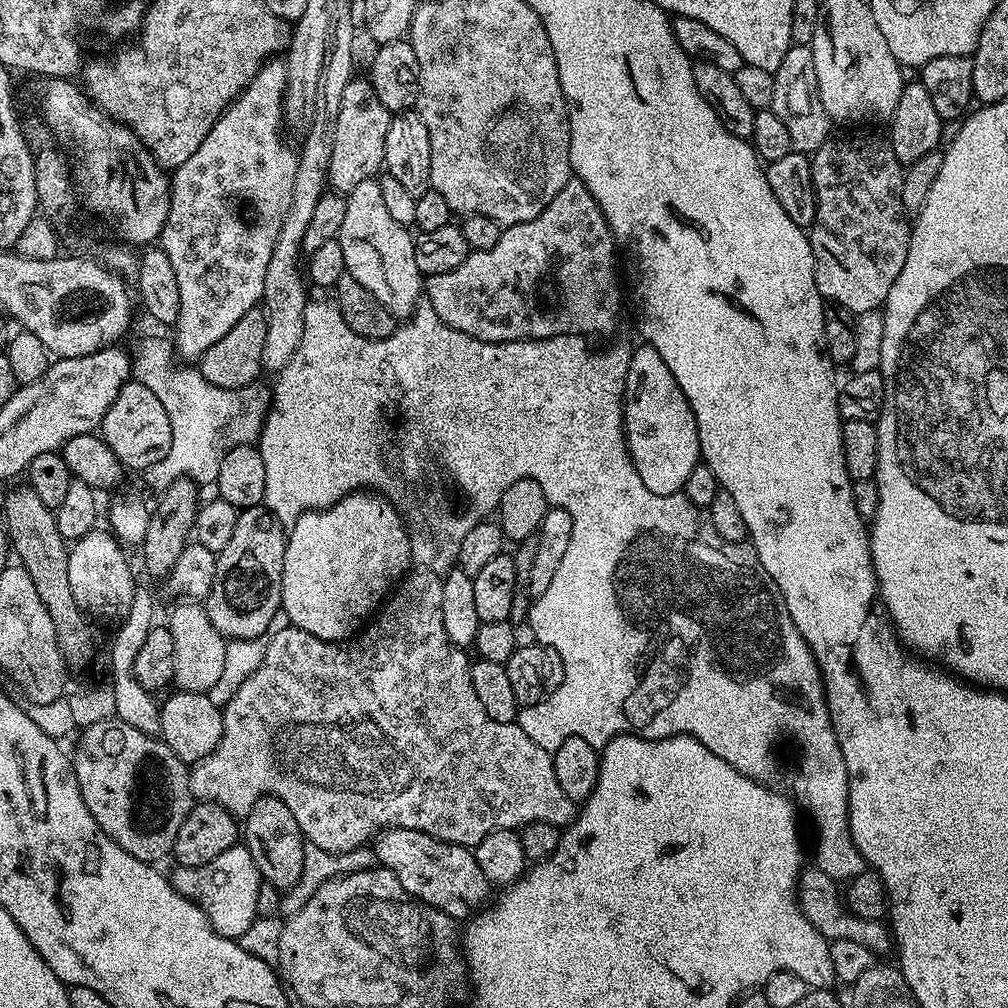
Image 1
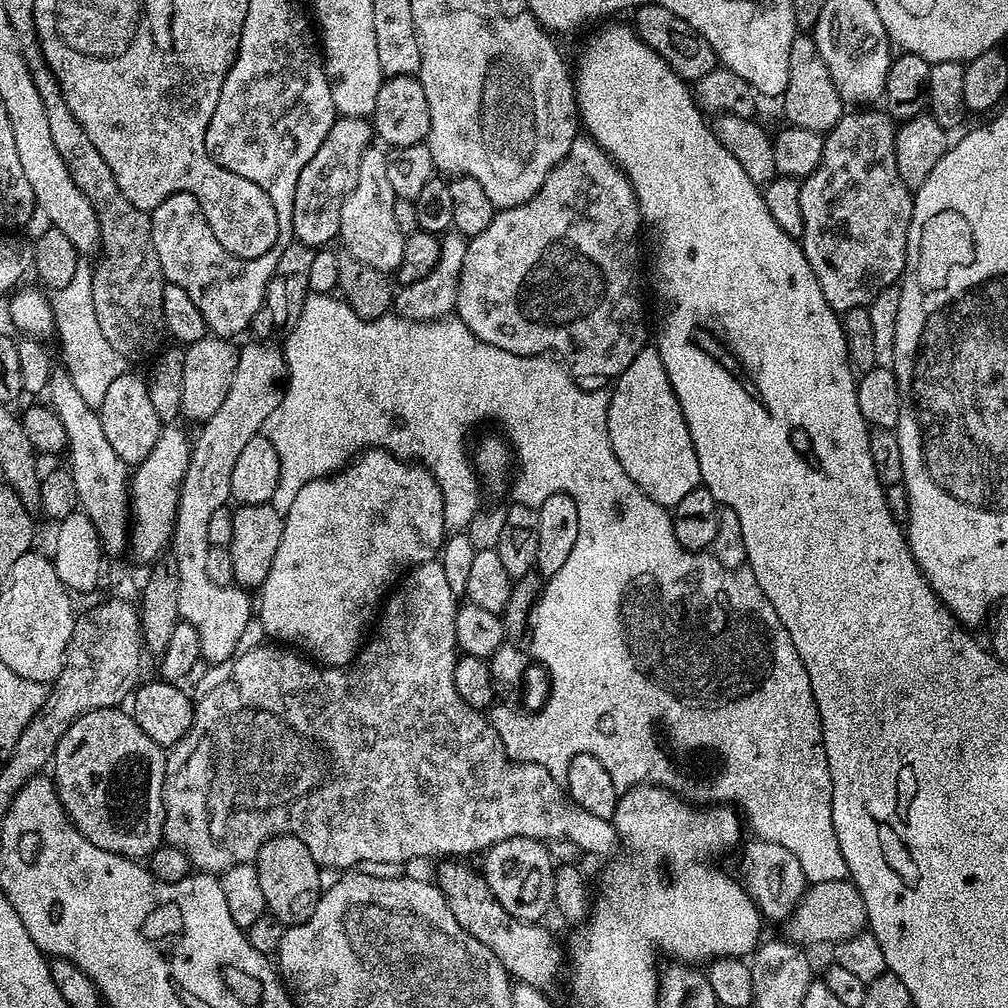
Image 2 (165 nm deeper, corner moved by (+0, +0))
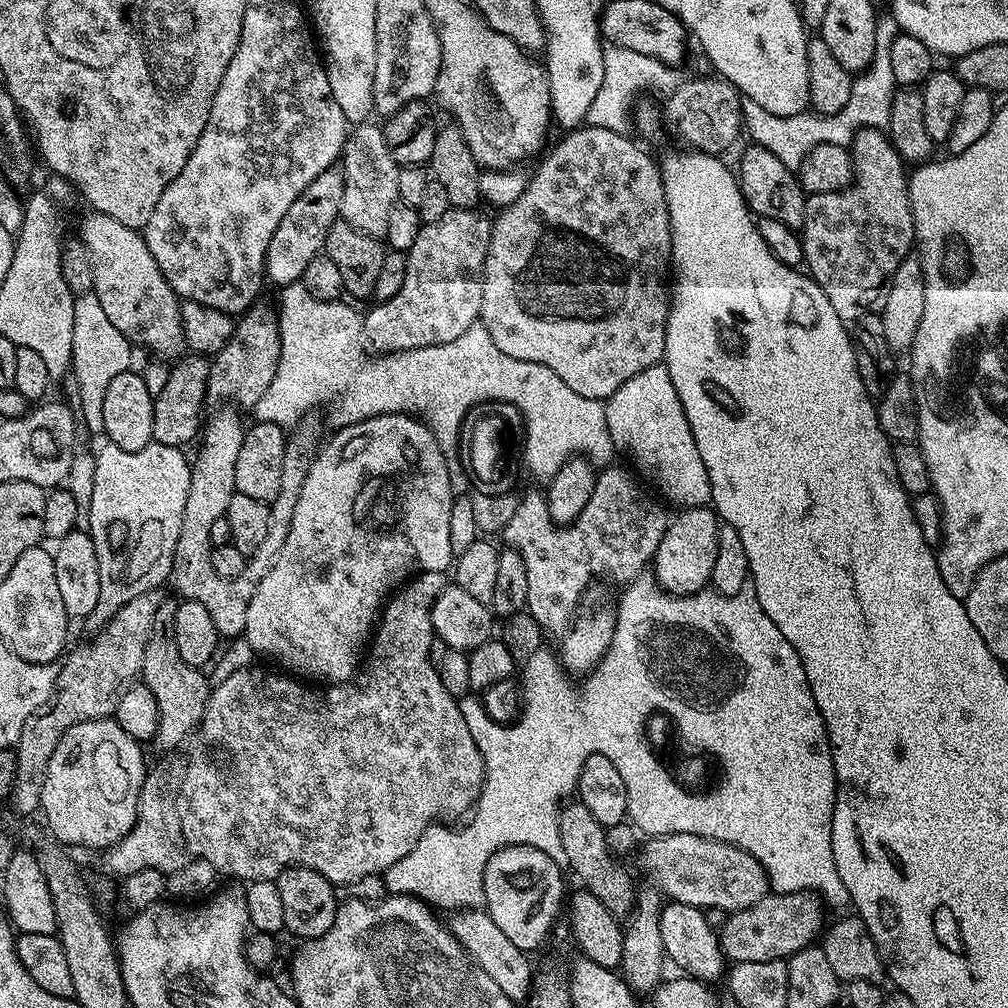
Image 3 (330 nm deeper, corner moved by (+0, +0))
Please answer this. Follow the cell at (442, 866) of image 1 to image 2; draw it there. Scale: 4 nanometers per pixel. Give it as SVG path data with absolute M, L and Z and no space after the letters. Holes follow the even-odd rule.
M444 862L444 864L435 869L434 883L437 888L443 892L446 902L450 906L450 914L454 914L458 926L462 926L462 930L466 930L466 934L470 934L474 938L478 938L478 942L482 942L482 946L486 946L490 950L490 954L494 954L494 958L498 958L498 962L508 972L509 977L513 981L529 984L541 990L548 990L548 987L556 980L556 975L560 972L560 967L565 967L566 952L560 944L543 928L543 923L533 922L530 920L519 920L510 914L506 914L506 910L502 910L502 902L498 902L498 898L494 898L494 894L490 890L490 886L484 881L483 875L479 871L476 872L472 868L467 868L464 862Z

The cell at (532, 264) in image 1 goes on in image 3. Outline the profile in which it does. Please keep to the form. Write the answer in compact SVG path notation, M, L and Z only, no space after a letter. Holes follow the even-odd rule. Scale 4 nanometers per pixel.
M581 126L579 128L573 128L567 134L564 134L564 137L562 137L552 149L549 147L547 151L543 153L543 156L545 155L544 161L537 166L536 173L531 173L531 175L528 176L528 184L522 190L522 194L510 207L503 209L503 211L497 215L500 217L495 217L495 219L491 221L492 237L489 240L488 253L485 258L484 275L481 278L482 300L478 320L479 323L484 325L484 329L490 334L490 338L494 338L494 346L498 346L498 350L502 350L502 354L510 354L510 358L522 358L522 362L538 362L542 366L554 370L554 374L558 374L558 378L562 378L562 382L566 382L566 386L570 386L570 390L574 390L574 394L582 394L582 398L594 398L601 402L607 401L608 397L614 394L614 390L618 390L618 386L622 386L622 382L630 382L630 378L634 378L634 374L642 374L642 370L661 363L664 359L664 347L666 346L666 322L668 321L668 306L670 303L670 261L672 258L670 214L668 213L668 203L666 202L666 194L664 193L664 183L660 177L659 163L657 163L655 159L652 161L630 137L631 135L623 132Z

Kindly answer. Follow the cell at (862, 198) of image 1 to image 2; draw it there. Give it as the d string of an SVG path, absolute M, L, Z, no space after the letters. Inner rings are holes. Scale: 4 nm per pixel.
M848 110L840 117L835 126L824 136L824 149L822 150L822 162L809 176L803 177L800 186L800 201L802 202L802 222L804 223L804 235L802 247L810 266L814 270L814 278L818 278L818 286L822 286L822 294L826 302L837 314L843 314L851 308L862 308L872 303L882 290L893 287L904 275L904 263L908 257L908 231L912 221L913 193L902 182L898 174L898 162L894 158L894 146L896 145L897 125L887 111L868 112L872 110Z

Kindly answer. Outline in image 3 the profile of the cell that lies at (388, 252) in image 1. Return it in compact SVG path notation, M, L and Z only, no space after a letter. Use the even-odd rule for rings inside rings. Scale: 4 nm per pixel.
M365 122L357 124L344 139L342 153L342 171L344 189L340 219L350 222L358 230L377 238L386 234L386 222L390 219L390 210L400 199L398 194L398 174L401 165L394 162L386 146L384 129L379 123Z

